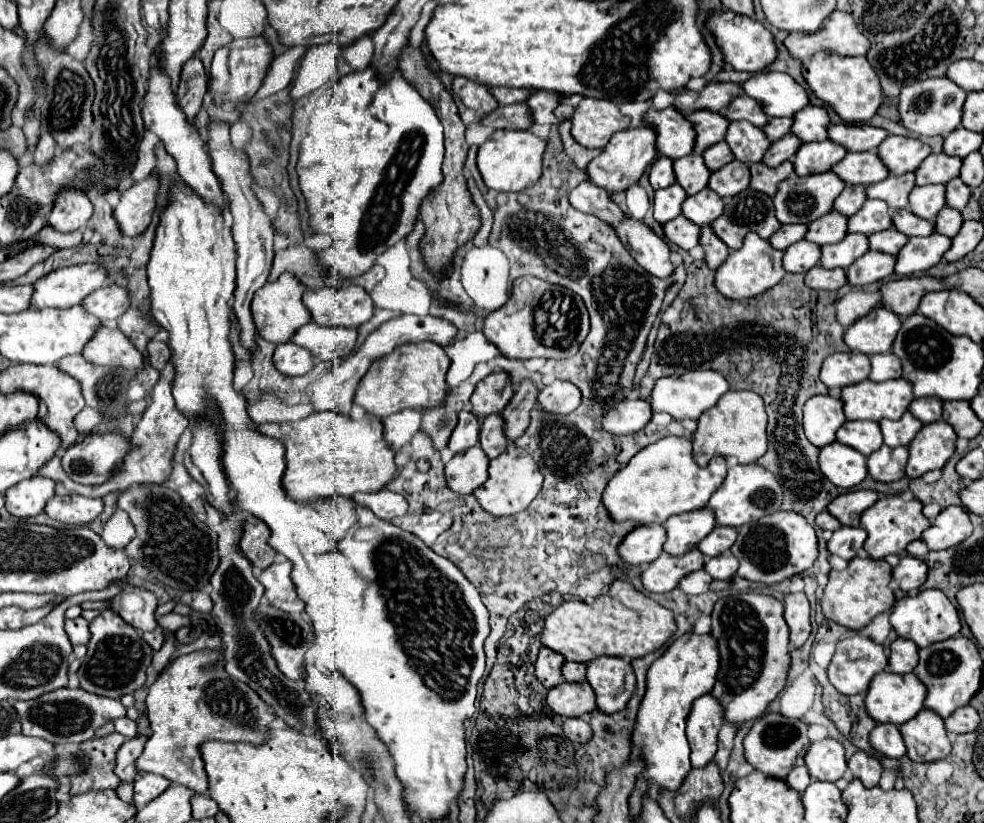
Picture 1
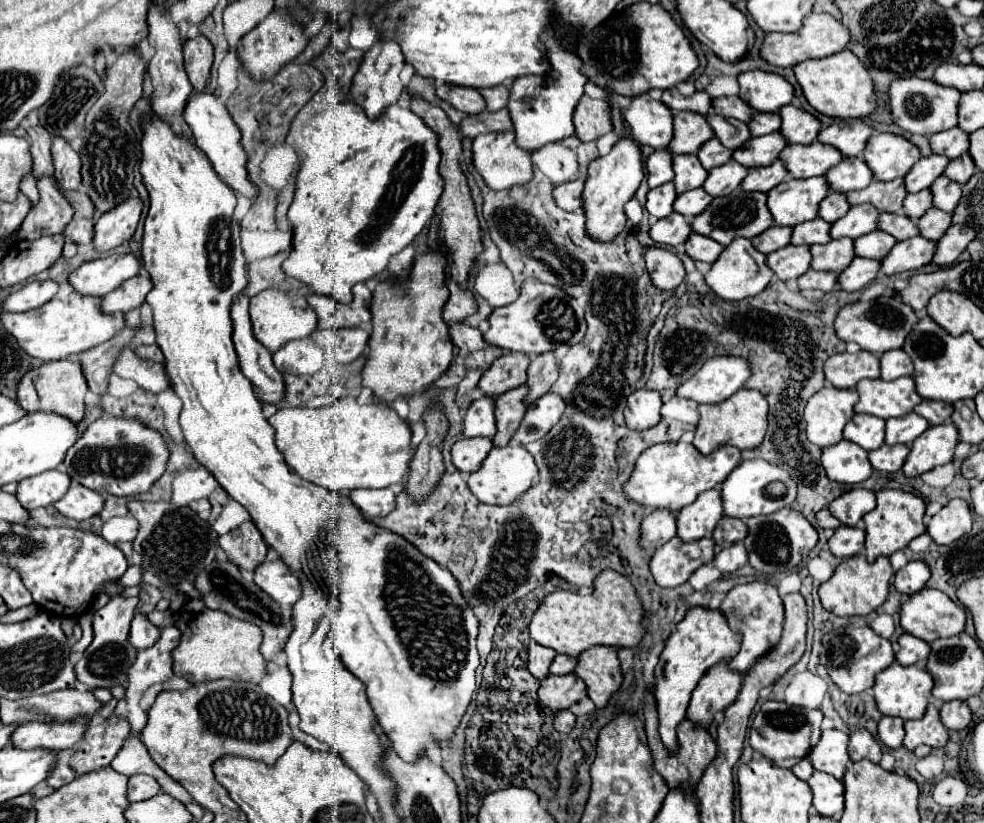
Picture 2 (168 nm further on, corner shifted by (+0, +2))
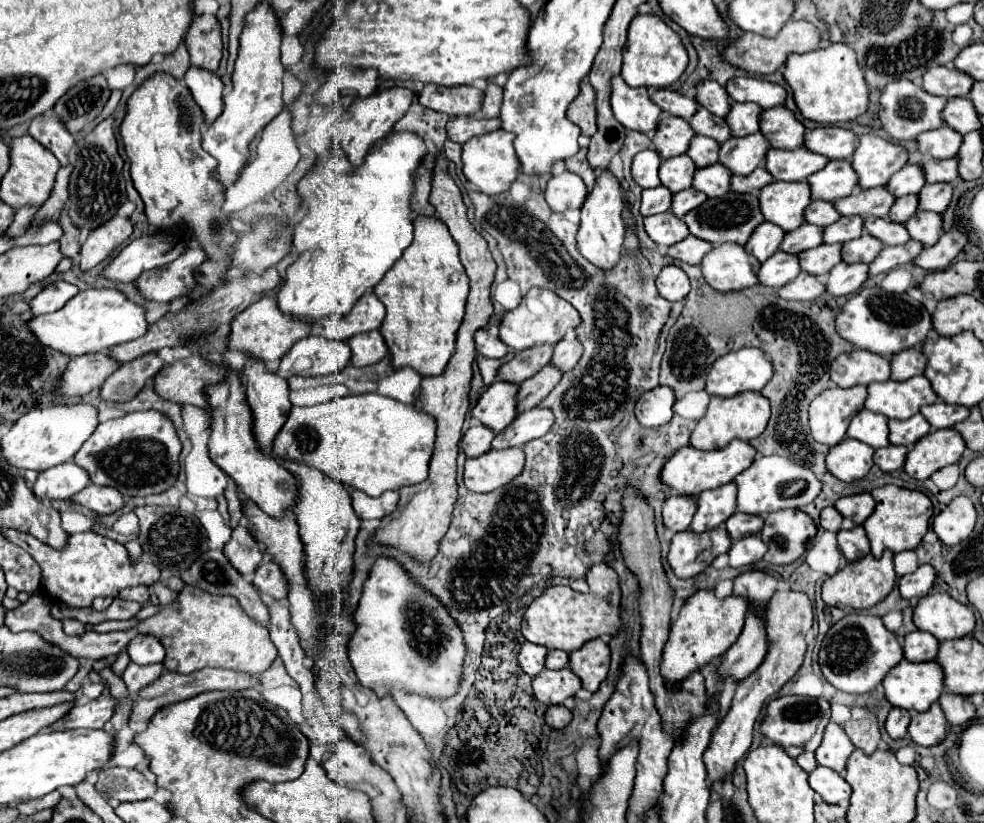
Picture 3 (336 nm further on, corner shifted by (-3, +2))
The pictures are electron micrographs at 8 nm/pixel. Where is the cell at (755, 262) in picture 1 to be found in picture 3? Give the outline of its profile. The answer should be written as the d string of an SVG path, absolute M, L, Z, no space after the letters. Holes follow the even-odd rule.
M722 243L716 245L702 259L702 275L710 287L720 293L742 291L758 285L760 261L748 255L744 245Z

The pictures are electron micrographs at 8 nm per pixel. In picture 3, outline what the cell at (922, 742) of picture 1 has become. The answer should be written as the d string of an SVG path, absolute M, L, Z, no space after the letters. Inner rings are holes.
M934 703L928 711L916 713L910 721L908 735L916 745L932 747L944 741L946 737L946 719L938 703Z

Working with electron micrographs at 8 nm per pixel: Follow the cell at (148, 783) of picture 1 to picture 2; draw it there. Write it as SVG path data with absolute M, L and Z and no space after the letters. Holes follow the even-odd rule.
M131 775L129 777L129 789L127 789L127 799L133 801L143 801L143 799L151 799L161 791L159 783L151 777L151 775Z

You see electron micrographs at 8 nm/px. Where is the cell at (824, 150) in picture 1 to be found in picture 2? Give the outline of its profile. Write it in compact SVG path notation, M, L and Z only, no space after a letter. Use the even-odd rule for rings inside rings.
M813 141L811 145L787 145L779 159L785 163L787 173L795 179L807 179L815 175L825 175L829 167L837 165L843 155L829 145Z

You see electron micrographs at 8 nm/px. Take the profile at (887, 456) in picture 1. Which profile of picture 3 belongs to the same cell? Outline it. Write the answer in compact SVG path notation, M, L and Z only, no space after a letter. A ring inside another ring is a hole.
M888 445L888 447L882 447L874 453L874 463L886 471L886 473L892 473L896 469L900 469L906 461L906 453L908 449L906 447L900 447L900 445Z

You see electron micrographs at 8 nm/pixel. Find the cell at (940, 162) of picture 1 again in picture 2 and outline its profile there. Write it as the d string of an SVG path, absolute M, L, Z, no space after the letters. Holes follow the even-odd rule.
M941 155L921 157L911 167L911 171L905 175L905 189L907 189L907 193L917 193L921 189L931 187L931 183L943 173L947 163L949 163L949 159L945 159Z

